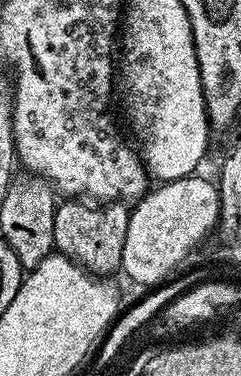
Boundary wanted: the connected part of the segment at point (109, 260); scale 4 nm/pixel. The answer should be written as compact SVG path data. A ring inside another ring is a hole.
M68 198L57 203L54 214L55 251L67 256L87 272L111 277L111 272L121 267L129 211L129 205L124 202L104 202L97 206L80 198Z

